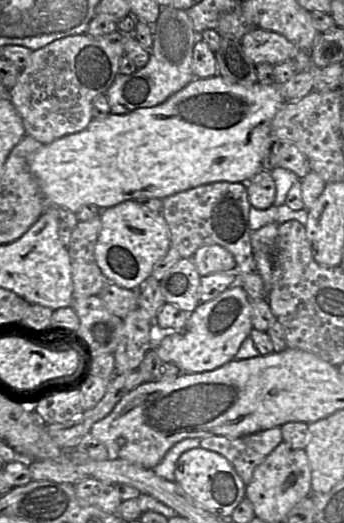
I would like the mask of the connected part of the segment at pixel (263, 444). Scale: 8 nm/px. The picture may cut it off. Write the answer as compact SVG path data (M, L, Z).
M279 427L263 430L240 438L211 436L200 440L200 447L224 456L234 467L245 485L255 468L283 441Z

